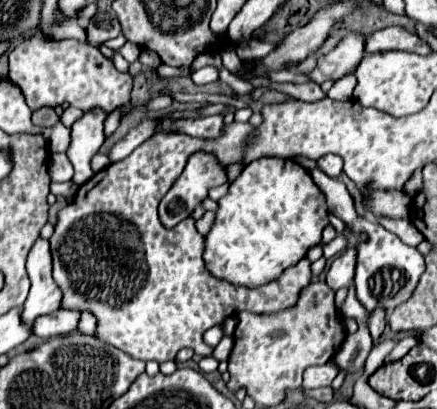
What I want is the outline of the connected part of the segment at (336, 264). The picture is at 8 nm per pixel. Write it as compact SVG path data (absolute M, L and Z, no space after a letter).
M346 249L340 257L336 257L326 271L326 283L330 289L348 287L354 279L354 267L356 267L356 249Z

